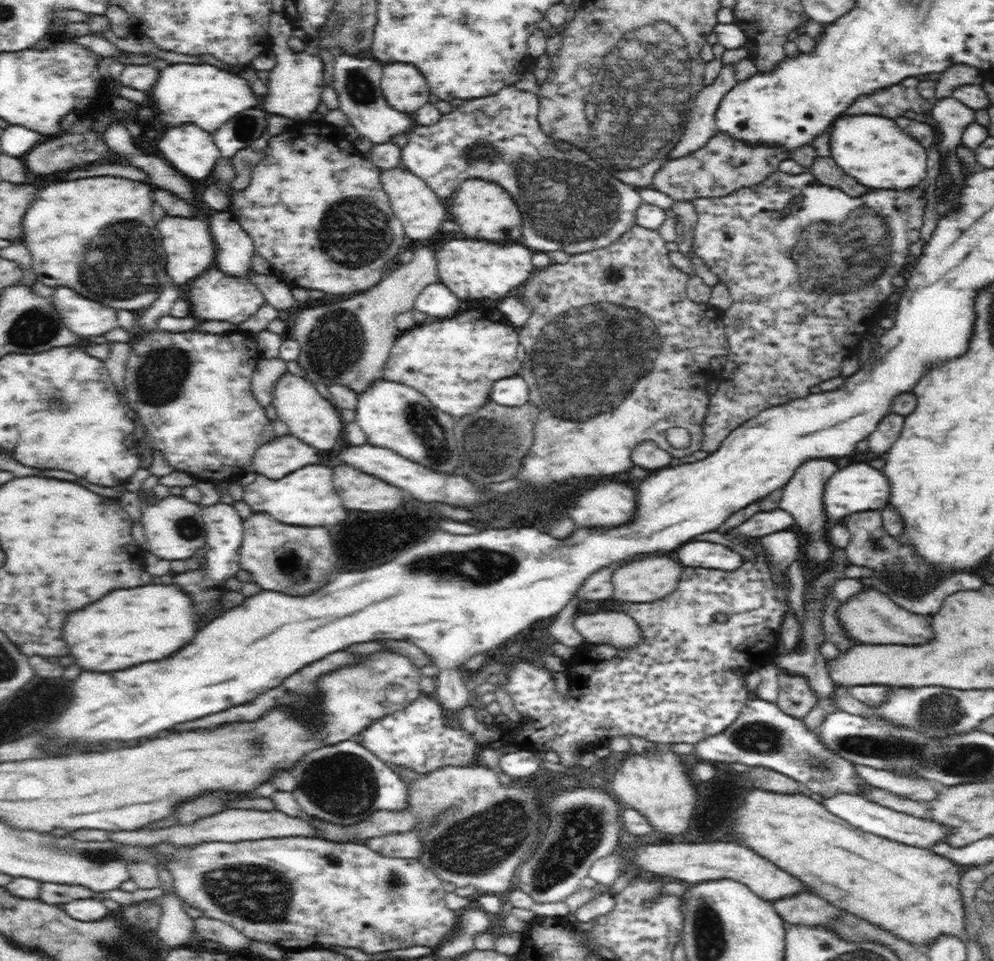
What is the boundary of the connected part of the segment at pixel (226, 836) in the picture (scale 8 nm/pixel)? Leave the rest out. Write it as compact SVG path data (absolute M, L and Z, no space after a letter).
M224 809L214 815L208 815L198 819L196 822L187 825L174 825L166 828L148 829L148 830L120 830L109 834L109 840L118 844L127 844L128 846L148 846L154 847L154 844L167 842L177 848L182 846L199 845L204 842L230 842L284 838L292 836L313 836L313 826L309 819L303 819L303 816L290 816L280 812L278 809L270 811L260 811L255 809Z

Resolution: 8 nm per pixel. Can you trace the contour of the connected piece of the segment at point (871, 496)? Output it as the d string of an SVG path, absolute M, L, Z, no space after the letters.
M852 464L840 472L836 472L824 490L823 512L830 522L840 522L850 514L876 510L888 502L888 482L884 482L884 474L868 464Z

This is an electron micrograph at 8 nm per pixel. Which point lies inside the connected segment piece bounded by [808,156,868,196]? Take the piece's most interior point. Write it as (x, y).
(825, 171)

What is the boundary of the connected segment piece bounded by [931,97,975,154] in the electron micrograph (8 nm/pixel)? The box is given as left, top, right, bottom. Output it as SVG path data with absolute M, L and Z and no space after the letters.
M954 97L939 98L932 107L931 116L934 118L943 135L939 151L946 154L948 150L961 144L964 129L975 122L975 112L962 105Z

